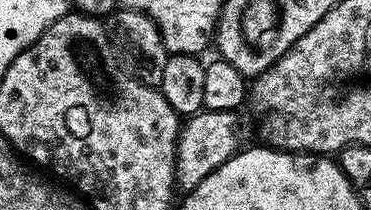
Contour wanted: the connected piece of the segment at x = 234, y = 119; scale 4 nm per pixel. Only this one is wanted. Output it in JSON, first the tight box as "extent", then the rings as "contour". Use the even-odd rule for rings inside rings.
{"extent":[175,110,243,192],"contour":[[[200,110],[182,123],[175,149],[175,184],[180,191],[189,192],[205,180],[221,164],[238,154],[243,142],[242,113],[234,110]]]}

